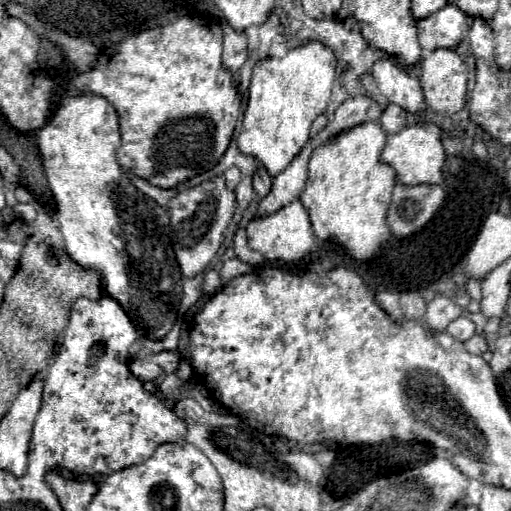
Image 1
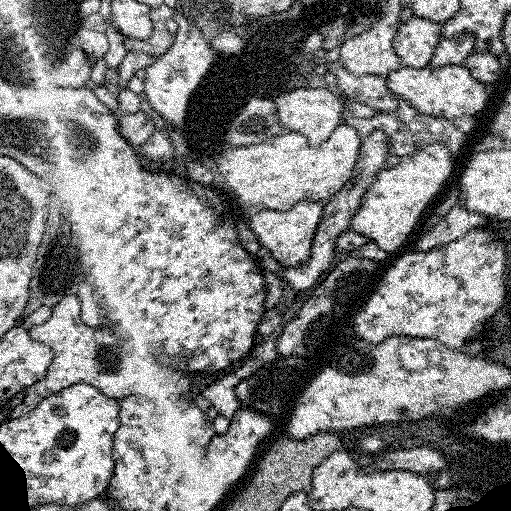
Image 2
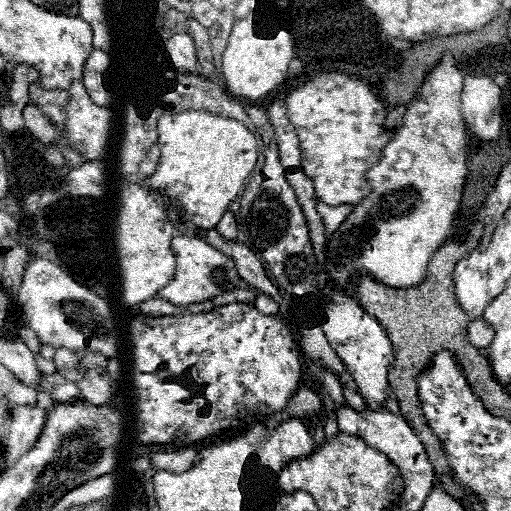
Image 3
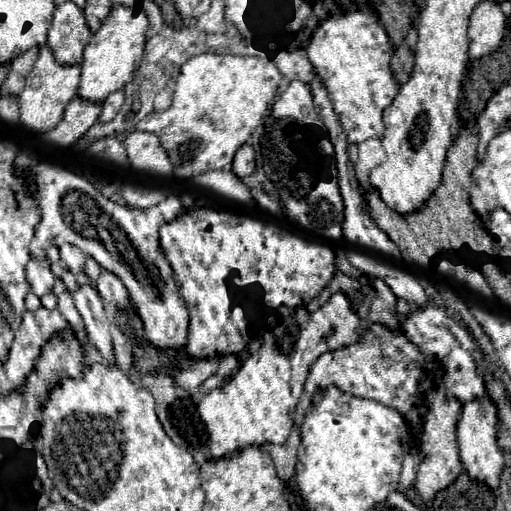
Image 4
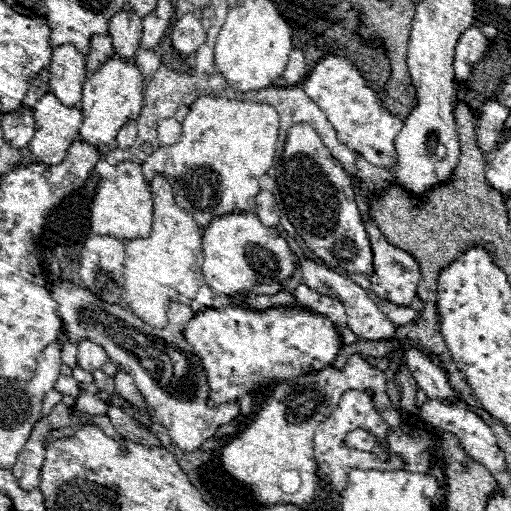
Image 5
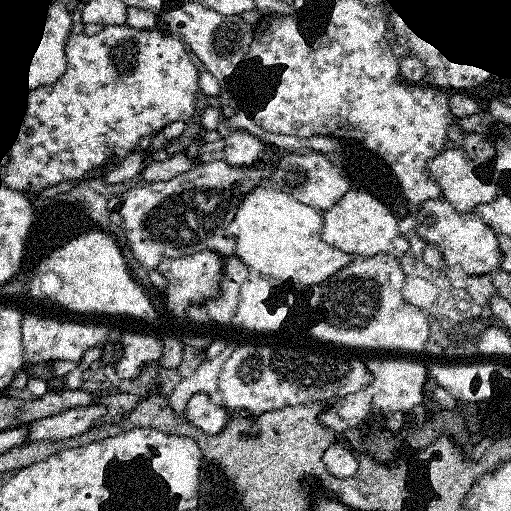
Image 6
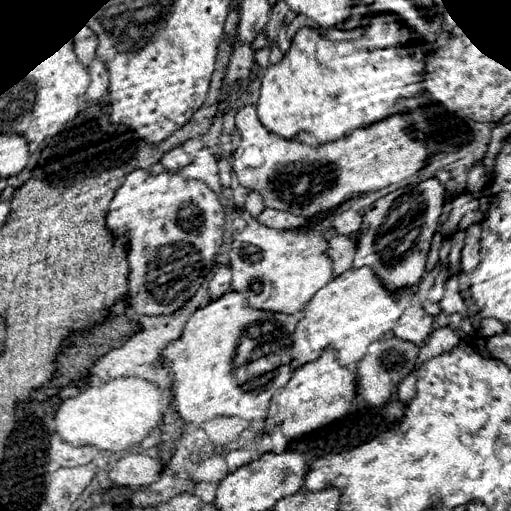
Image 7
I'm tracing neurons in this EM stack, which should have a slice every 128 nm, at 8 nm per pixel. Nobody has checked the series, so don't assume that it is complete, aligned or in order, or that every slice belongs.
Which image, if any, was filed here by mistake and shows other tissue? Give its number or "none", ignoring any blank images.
none

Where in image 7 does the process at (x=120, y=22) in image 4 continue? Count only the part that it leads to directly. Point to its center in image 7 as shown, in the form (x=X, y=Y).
(x=258, y=486)

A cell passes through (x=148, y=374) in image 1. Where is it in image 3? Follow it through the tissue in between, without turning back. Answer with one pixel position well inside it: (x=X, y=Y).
(x=392, y=435)

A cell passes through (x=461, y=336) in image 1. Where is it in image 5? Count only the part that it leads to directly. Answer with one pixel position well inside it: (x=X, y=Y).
(x=91, y=356)

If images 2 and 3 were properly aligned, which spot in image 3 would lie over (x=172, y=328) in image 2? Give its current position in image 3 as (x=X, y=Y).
(x=237, y=389)

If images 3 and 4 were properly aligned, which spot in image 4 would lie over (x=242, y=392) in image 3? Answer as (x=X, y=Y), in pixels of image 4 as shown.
(x=279, y=294)

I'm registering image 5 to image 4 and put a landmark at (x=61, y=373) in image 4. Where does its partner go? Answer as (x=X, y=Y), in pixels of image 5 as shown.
(x=70, y=452)

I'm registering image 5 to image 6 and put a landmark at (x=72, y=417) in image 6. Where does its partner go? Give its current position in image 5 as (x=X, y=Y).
(x=444, y=398)

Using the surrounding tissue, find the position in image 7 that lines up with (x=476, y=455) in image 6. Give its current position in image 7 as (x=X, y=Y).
(x=4, y=386)

